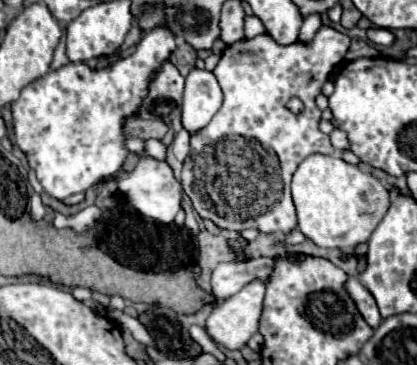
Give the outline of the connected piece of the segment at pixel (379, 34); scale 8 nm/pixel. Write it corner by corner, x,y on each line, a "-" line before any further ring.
379,27
367,29
367,37
369,37
369,41
373,41
373,43
377,43
377,45
383,45
383,39
391,39
389,43
395,41
393,31
389,31
389,29
379,29

